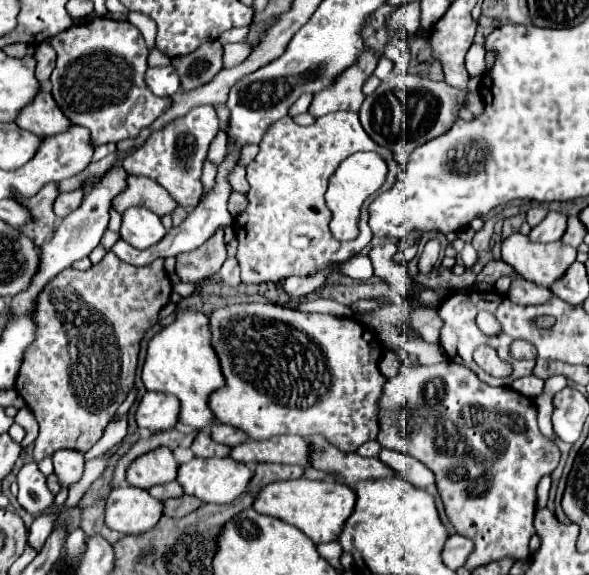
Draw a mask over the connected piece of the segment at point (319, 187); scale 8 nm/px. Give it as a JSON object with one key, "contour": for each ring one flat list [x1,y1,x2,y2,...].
{"contour":[[332,112,318,118,312,126,298,126,290,116,284,116,266,132,258,156,246,166,250,184,248,206,244,214,236,216,234,232,240,242,238,262,242,268,242,282,282,282,288,276,308,276,314,270,352,258,370,240,354,240,350,246,334,246,328,228,328,206,324,192,328,178,338,164,354,152,372,150,382,158,392,154,372,142,360,126,354,112]]}

